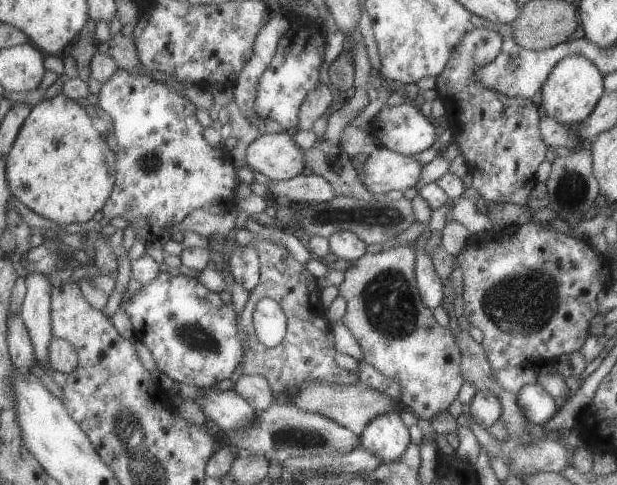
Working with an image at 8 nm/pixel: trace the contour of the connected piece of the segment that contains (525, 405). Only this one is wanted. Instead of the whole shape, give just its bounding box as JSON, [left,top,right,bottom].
[514,383,557,424]

